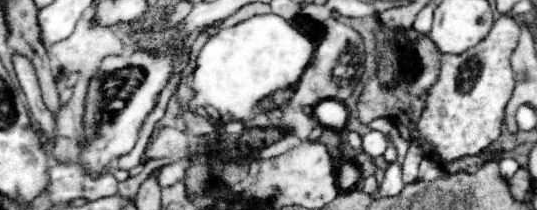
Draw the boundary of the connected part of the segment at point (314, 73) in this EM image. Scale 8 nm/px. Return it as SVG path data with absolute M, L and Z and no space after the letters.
M338 20L328 22L324 38L318 44L318 50L314 52L310 64L306 66L300 82L296 84L296 92L294 92L292 100L288 102L288 108L284 110L284 114L278 122L278 128L306 140L314 125L310 122L310 118L304 114L302 108L314 106L320 100L328 100L328 98L344 102L354 92L356 84L360 82L362 72L364 72L364 42L362 42L362 36L356 30L352 30L348 24L342 24Z

